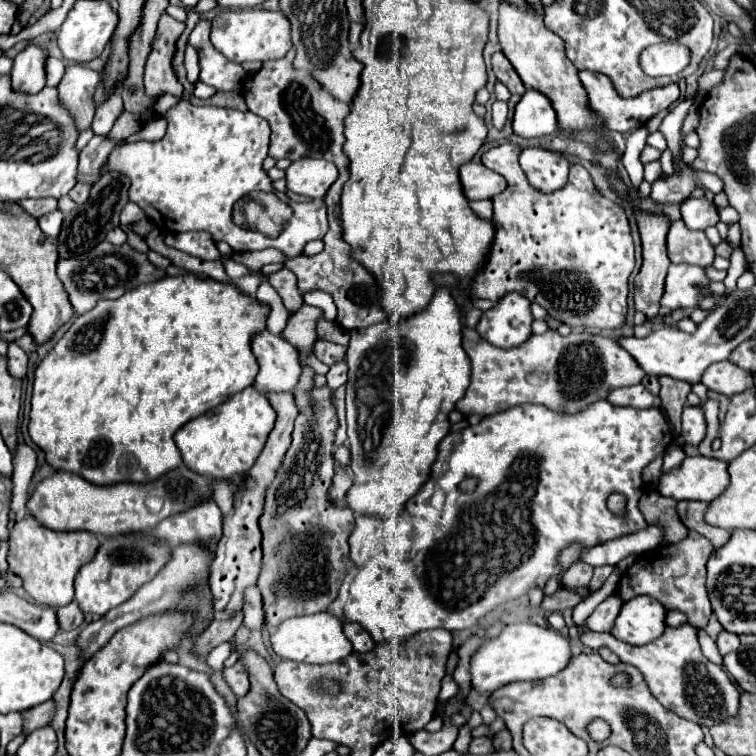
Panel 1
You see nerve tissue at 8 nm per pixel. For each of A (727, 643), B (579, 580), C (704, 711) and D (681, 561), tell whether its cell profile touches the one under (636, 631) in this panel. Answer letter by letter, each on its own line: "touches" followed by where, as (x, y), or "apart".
A: apart
B: apart
C: touches (637, 645)
D: touches (648, 595)

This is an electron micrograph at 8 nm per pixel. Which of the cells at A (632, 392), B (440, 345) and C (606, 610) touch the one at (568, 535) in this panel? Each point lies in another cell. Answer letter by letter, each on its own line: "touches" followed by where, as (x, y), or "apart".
A: touches (631, 405)
B: touches (419, 490)
C: apart

